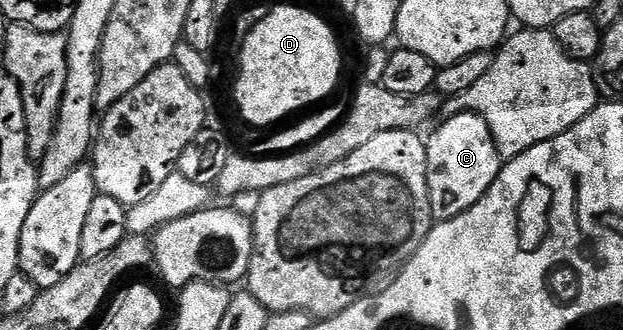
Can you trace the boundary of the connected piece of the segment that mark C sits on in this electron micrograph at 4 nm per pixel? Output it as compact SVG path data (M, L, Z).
M475 112L447 116L443 124L426 140L428 162L428 198L435 221L451 220L468 210L492 186L504 163L488 130L488 122Z

